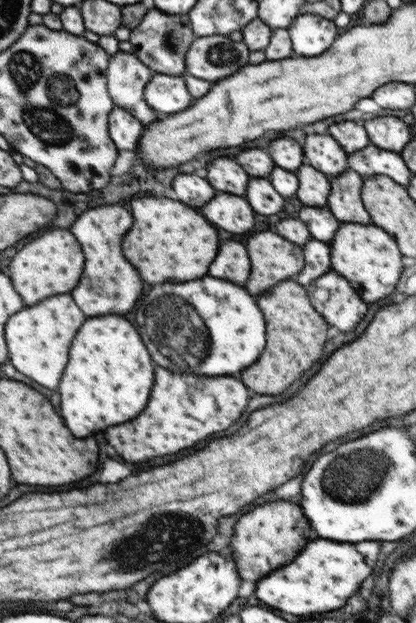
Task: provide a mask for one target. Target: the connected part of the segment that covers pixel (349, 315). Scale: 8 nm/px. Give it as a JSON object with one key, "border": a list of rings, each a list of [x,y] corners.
{"border":[[[333,271],[307,287],[311,305],[325,317],[325,321],[341,331],[351,331],[367,313],[367,303],[355,293],[349,281]]]}

